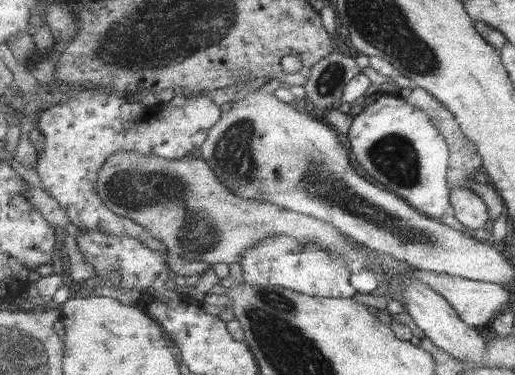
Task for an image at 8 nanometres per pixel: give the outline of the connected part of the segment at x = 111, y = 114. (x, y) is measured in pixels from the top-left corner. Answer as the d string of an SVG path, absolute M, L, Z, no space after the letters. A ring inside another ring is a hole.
M78 88L79 93L71 100L61 100L51 108L40 111L37 117L37 128L45 137L43 154L37 159L37 172L42 180L43 187L55 198L55 200L67 211L71 223L80 230L103 231L113 237L135 237L141 243L145 243L149 249L157 252L168 252L169 249L161 240L153 237L148 230L135 221L120 217L109 206L105 205L96 190L99 169L101 169L109 156L119 152L135 152L139 154L153 154L167 159L181 159L189 156L191 151L201 149L209 132L224 116L223 109L213 101L210 93L192 92L187 96L183 106L171 106L170 104L145 105L138 100L129 100L128 95L121 97L115 93L109 93L103 89Z

